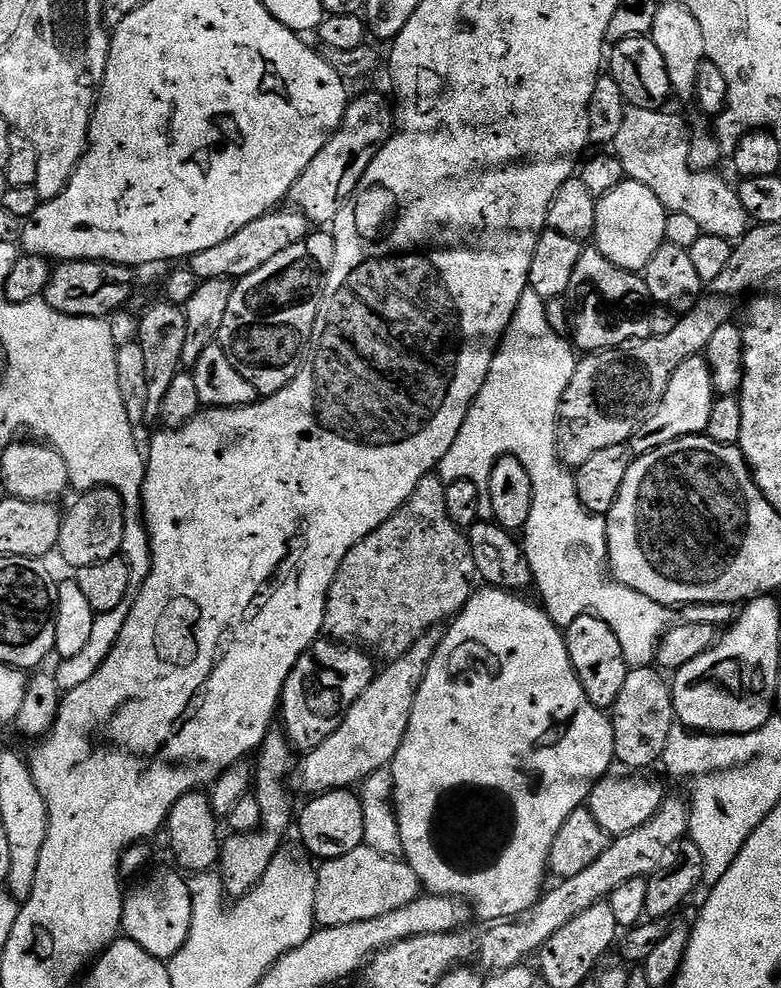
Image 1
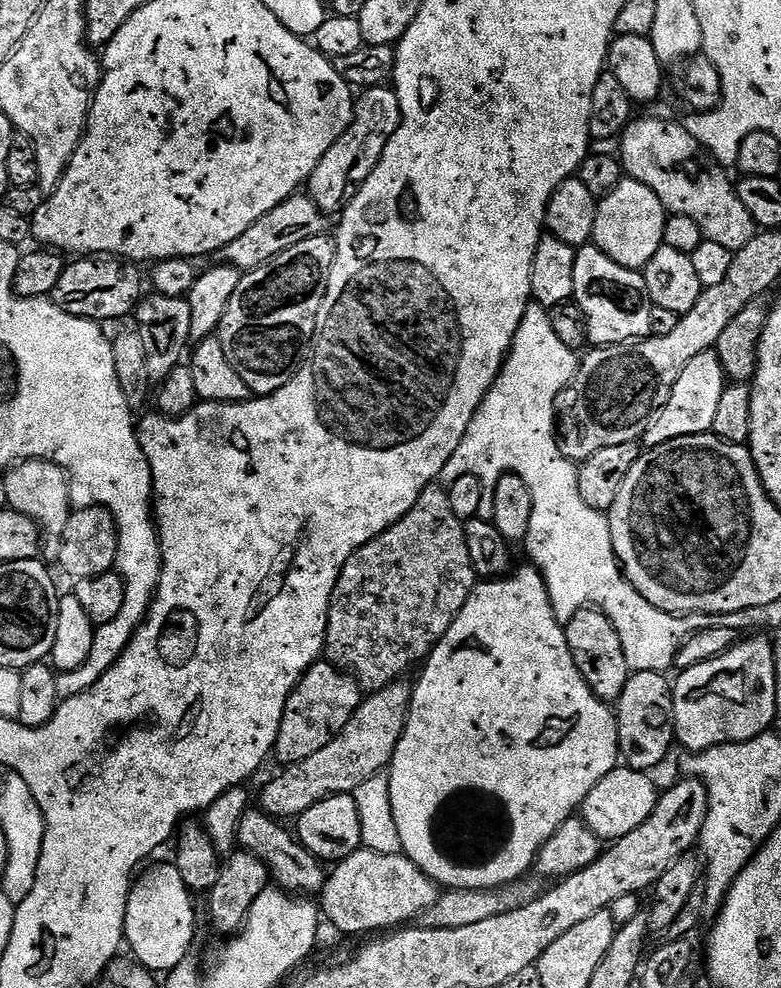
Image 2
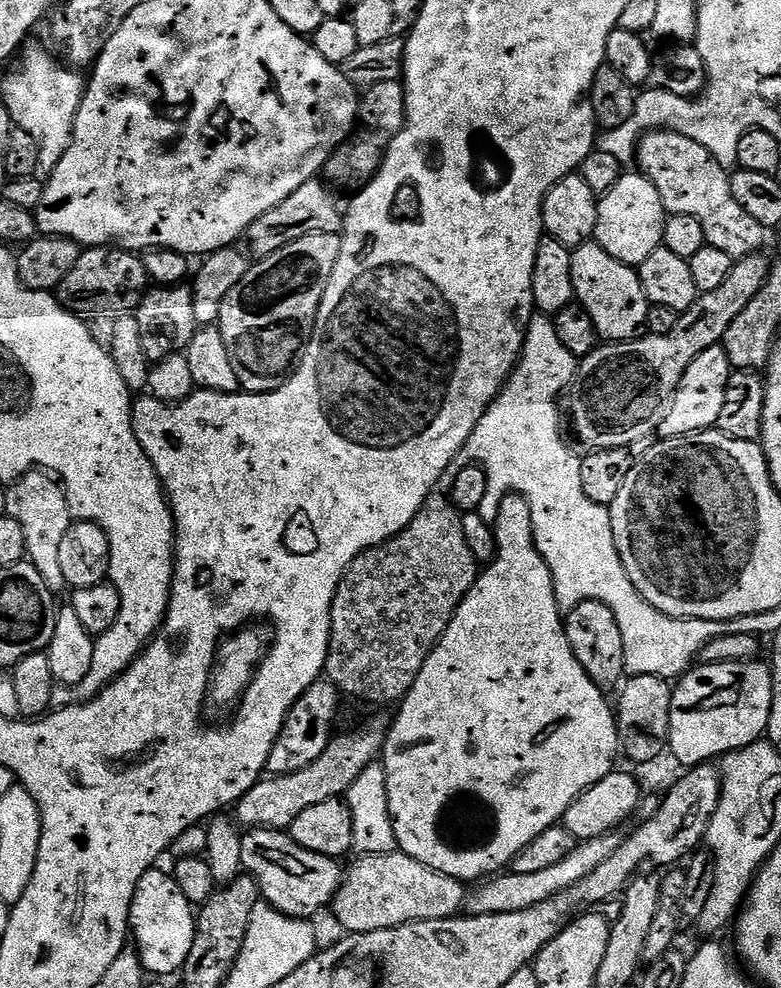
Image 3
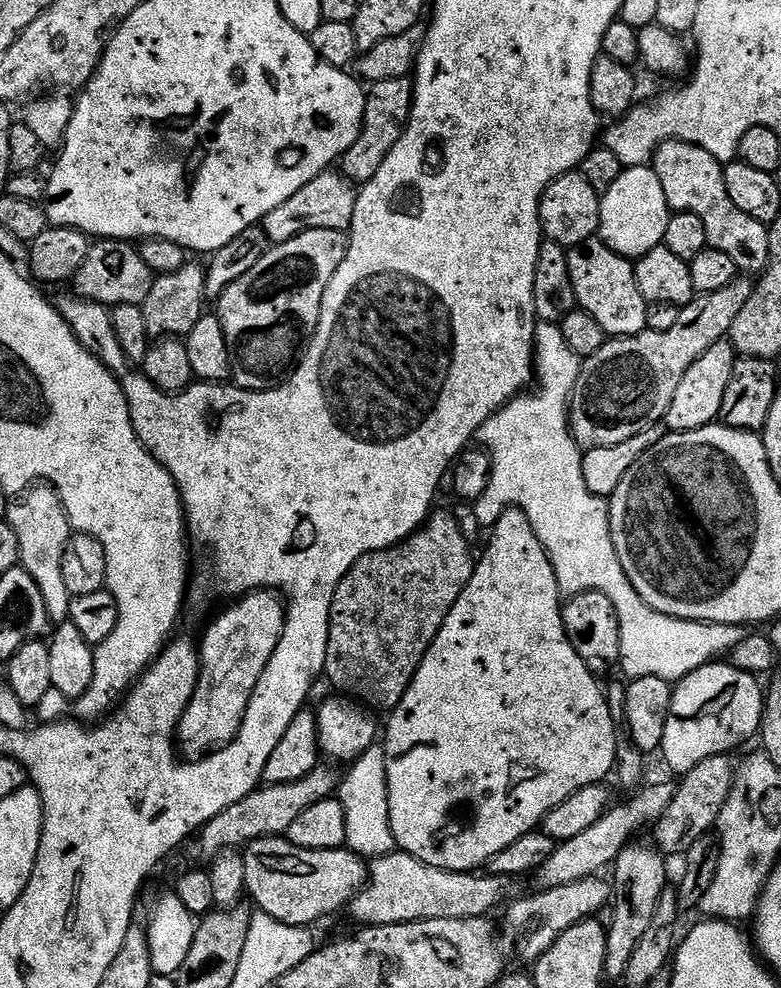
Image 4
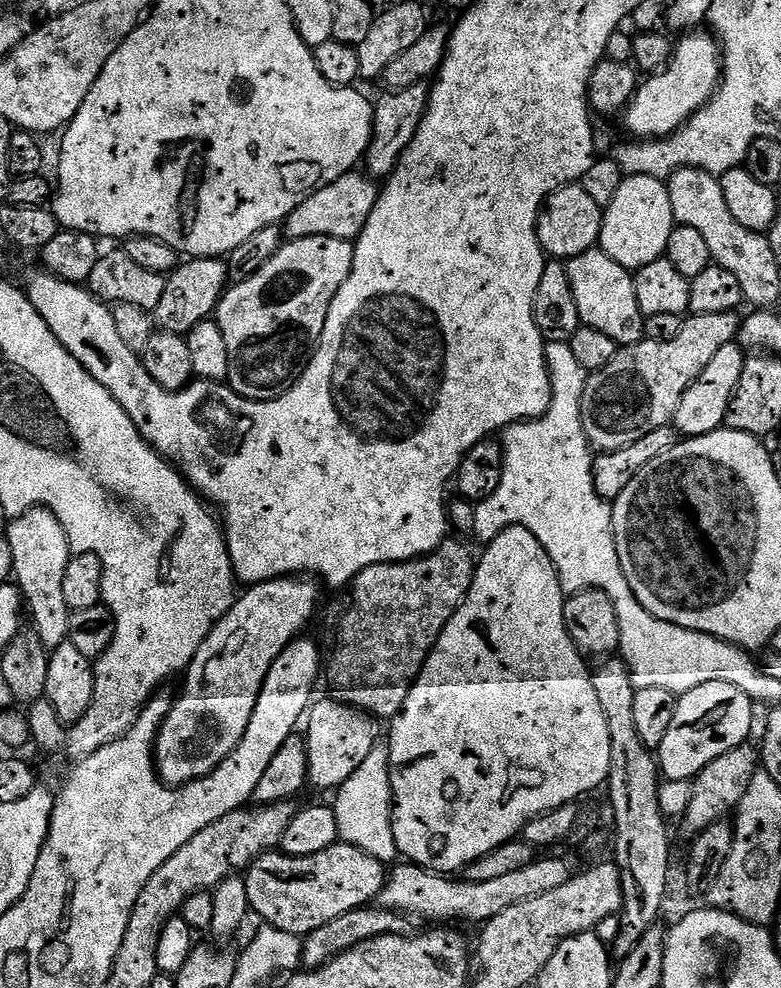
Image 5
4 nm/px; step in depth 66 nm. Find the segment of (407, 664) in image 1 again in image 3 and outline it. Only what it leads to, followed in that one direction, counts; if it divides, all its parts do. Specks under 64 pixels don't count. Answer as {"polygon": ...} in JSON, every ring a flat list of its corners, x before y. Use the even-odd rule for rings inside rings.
{"polygon":[[376,716,361,726,360,732,353,736,333,735,318,762,310,762,306,770,298,770,285,776,269,775,261,778,245,796,234,805,234,819,237,825,245,829,275,828,291,829,294,818,318,802,335,800,343,797,354,786,354,781,366,770,366,766,377,763,384,751,384,743,390,727,389,717]]}

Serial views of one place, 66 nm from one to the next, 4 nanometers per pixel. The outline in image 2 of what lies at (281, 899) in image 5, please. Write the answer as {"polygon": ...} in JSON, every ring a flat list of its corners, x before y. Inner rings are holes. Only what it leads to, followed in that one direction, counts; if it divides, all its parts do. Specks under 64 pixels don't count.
{"polygon":[[249,810,242,814,236,843,243,851,252,852,262,863,268,865,271,879,289,894,316,894,324,886,326,868,298,843,295,835,279,828,277,821,263,810]]}

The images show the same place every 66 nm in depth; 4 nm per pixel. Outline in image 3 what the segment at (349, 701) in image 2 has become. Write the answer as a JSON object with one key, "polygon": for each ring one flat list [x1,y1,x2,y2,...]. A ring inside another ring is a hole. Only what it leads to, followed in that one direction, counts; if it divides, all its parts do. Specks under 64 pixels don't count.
{"polygon":[[327,678,316,680,298,702,288,711,286,722,274,742,274,750,270,750,267,771,274,776,294,774,298,770,306,770,310,762,318,762,334,735,332,727,336,724,336,715,340,712,341,693,335,684]]}

